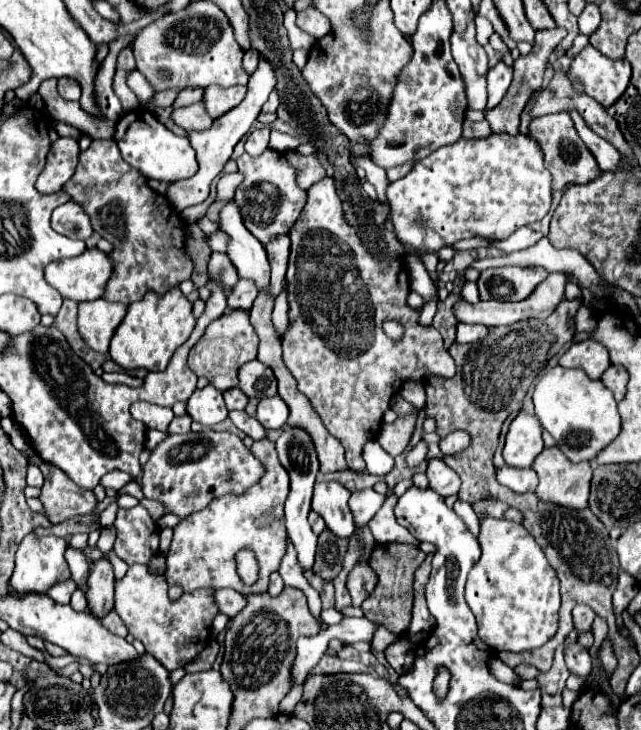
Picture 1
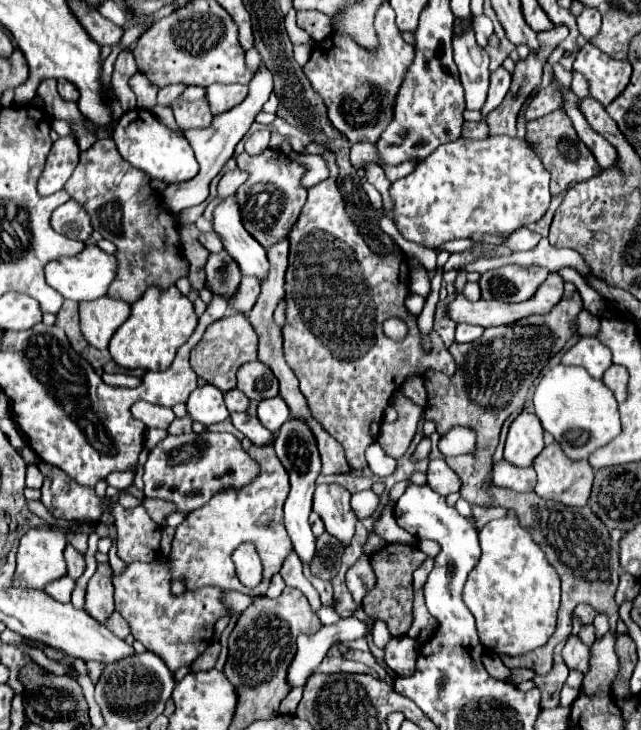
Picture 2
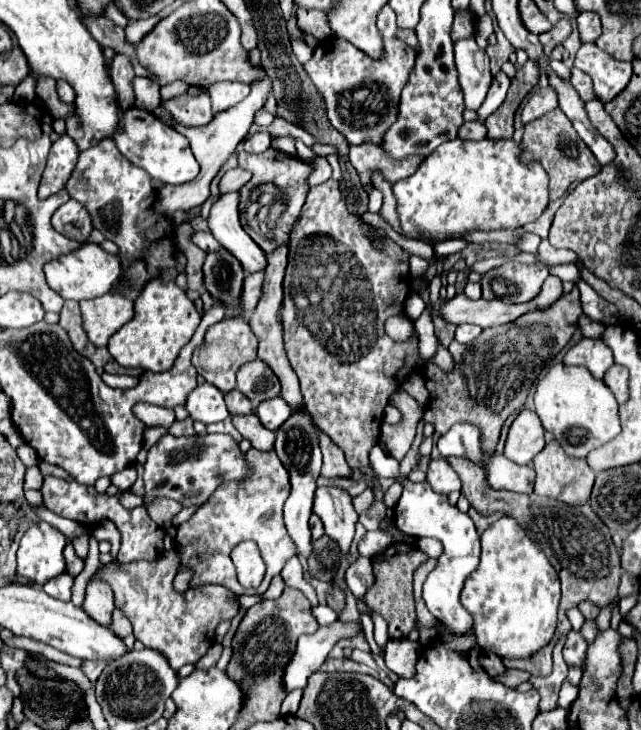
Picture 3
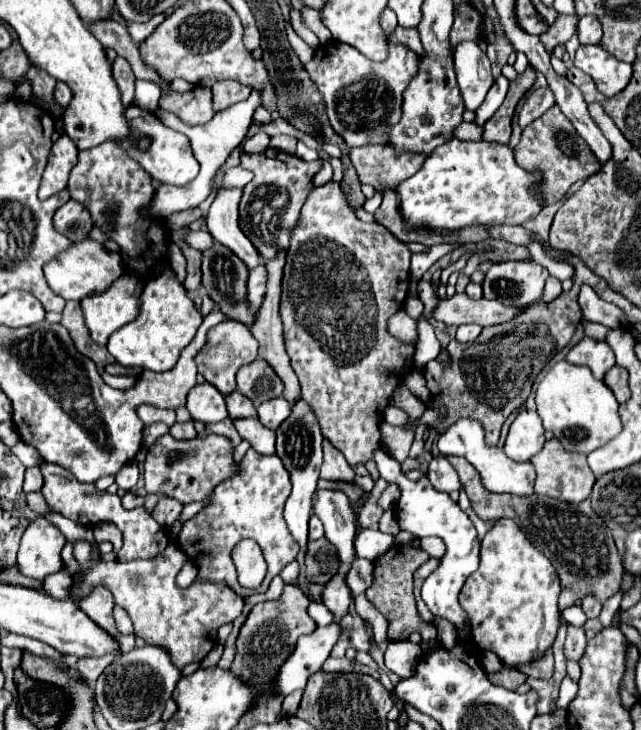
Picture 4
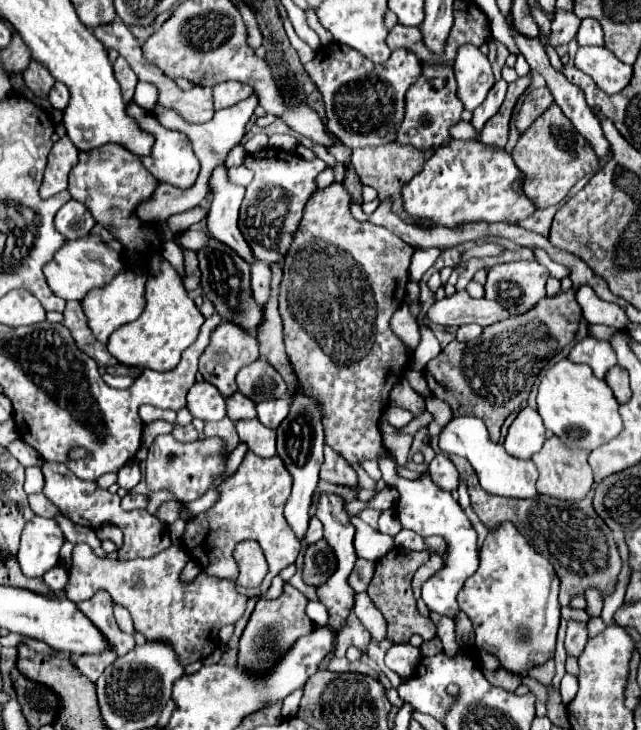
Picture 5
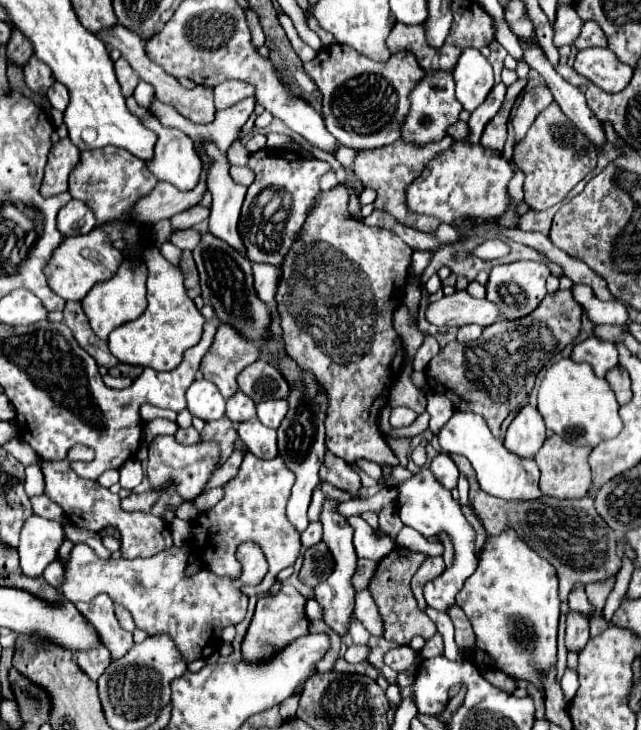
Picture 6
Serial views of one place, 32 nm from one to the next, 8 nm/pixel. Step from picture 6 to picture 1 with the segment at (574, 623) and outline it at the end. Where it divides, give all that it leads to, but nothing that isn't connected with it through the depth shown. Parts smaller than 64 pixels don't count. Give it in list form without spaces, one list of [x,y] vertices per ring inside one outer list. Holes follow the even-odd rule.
[[[572,644],[568,648],[564,648],[564,656],[566,656],[566,666],[570,670],[570,674],[586,678],[590,674],[592,662],[590,662],[590,654],[588,650],[580,648],[580,644]]]

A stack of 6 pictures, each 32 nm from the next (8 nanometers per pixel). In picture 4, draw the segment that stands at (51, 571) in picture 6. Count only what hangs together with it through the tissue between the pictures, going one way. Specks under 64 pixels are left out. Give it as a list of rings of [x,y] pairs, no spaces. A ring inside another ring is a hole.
[[[60,570],[56,576],[48,576],[42,584],[44,592],[58,598],[58,600],[70,600],[70,588],[72,588],[72,576],[64,570]]]

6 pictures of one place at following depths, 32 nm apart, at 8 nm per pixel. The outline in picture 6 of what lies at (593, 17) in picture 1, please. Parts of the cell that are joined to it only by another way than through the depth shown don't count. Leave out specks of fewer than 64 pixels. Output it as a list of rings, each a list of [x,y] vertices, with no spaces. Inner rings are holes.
[[[586,20],[584,26],[582,26],[582,32],[580,32],[578,40],[576,40],[576,48],[580,50],[580,48],[590,48],[590,46],[602,46],[604,48],[606,40],[604,40],[602,28],[596,22]]]

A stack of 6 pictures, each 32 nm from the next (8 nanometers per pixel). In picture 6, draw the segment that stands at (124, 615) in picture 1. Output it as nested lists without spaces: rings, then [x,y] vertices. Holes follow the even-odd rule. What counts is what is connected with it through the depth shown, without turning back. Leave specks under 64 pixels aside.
[[[76,544],[70,552],[70,560],[66,564],[66,582],[62,588],[62,594],[66,600],[70,602],[88,602],[92,600],[96,594],[106,592],[114,602],[122,604],[124,608],[130,610],[136,628],[144,630],[148,636],[156,636],[156,634],[166,634],[174,640],[176,648],[180,650],[184,662],[194,662],[200,658],[208,658],[210,654],[214,654],[222,640],[220,640],[220,632],[224,626],[236,626],[244,614],[246,614],[246,606],[248,606],[248,596],[244,596],[240,592],[240,584],[238,580],[232,578],[220,578],[208,570],[200,570],[198,574],[194,574],[192,578],[184,576],[188,564],[188,548],[168,548],[152,558],[134,558],[134,560],[120,559],[102,559],[94,554],[94,550],[88,544]]]

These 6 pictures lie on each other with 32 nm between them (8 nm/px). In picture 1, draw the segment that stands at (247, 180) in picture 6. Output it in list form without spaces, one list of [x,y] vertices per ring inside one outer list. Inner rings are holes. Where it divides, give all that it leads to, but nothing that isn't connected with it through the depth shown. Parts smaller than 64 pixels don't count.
[[[236,172],[236,174],[226,174],[226,176],[222,176],[220,182],[218,182],[218,200],[232,200],[234,190],[238,188],[240,180],[242,180],[242,178],[238,176],[238,172]]]

